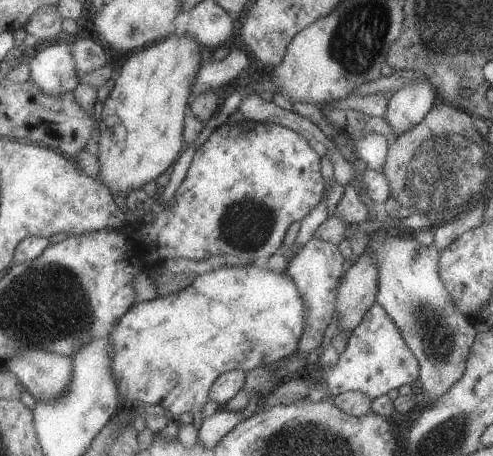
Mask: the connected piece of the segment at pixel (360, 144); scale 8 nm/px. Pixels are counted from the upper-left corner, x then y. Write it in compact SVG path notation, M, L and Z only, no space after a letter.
M371 132L371 134L365 134L365 136L355 138L352 141L359 166L369 170L381 171L389 145L386 138Z

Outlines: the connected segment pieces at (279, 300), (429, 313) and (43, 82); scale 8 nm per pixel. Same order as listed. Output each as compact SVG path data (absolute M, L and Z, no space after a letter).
M236 263L221 266L221 268L211 270L211 272L194 275L191 284L176 293L171 292L171 294L165 294L165 296L132 305L132 308L112 326L108 334L109 342L111 342L108 355L112 359L112 373L113 378L116 379L117 390L120 390L121 396L125 400L131 400L131 402L137 400L139 404L144 402L145 404L159 404L169 412L171 419L178 417L181 413L189 413L195 418L192 423L199 426L202 419L201 408L208 401L210 386L217 376L231 370L239 370L245 373L247 370L261 366L261 364L271 364L271 362L277 362L281 358L287 358L287 356L291 356L291 354L299 350L299 338L301 332L303 332L303 314L303 300L301 300L301 295L297 292L293 281L285 274L275 274L275 272L267 270L265 263L257 263L253 266Z
M379 230L368 235L369 241L365 243L365 248L361 255L371 256L375 266L377 266L377 303L389 315L400 332L401 338L405 341L407 348L417 359L419 372L418 379L421 388L429 401L437 400L449 386L453 386L466 370L466 360L469 349L477 336L473 325L455 306L445 290L445 286L437 274L439 268L439 254L433 243L430 246L422 246L413 235L409 237L397 237L394 231Z
M57 42L38 52L31 61L31 80L49 96L61 96L77 90L80 80L71 46L69 42Z

